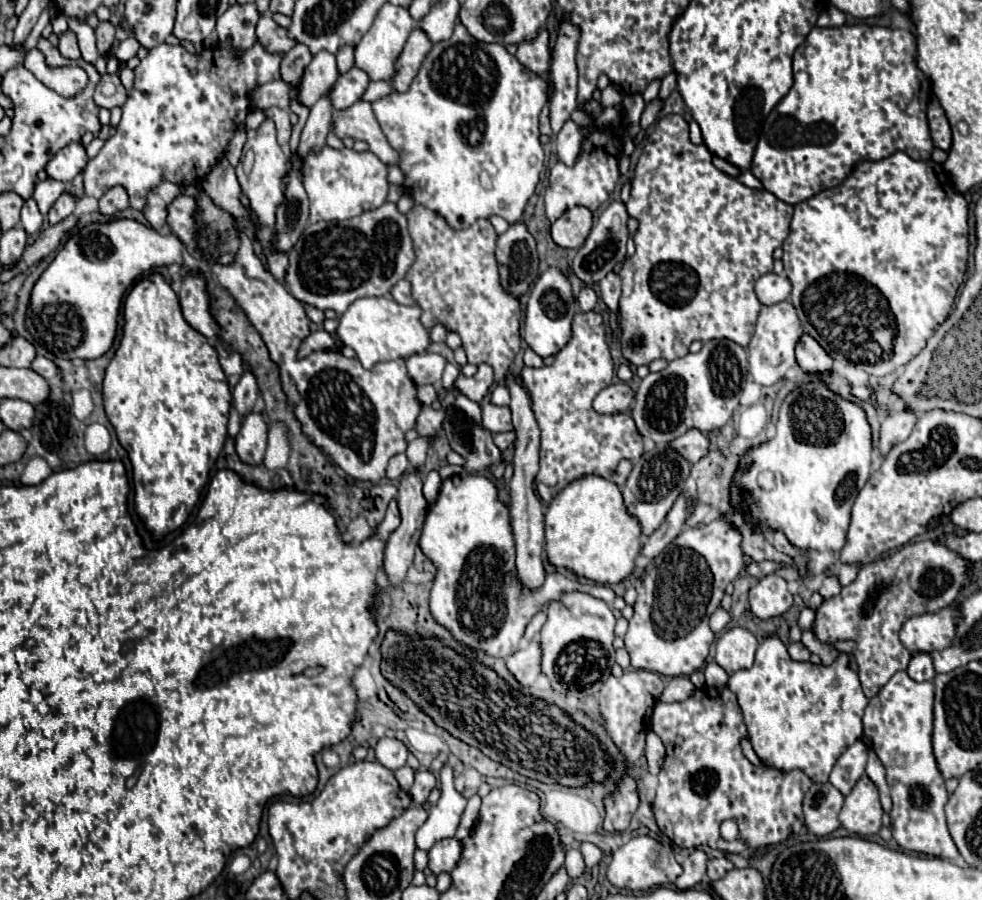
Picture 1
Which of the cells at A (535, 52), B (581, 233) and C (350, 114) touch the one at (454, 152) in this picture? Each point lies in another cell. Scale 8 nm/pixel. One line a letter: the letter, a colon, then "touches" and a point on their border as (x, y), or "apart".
A: touches (526, 68)
B: apart
C: touches (385, 134)

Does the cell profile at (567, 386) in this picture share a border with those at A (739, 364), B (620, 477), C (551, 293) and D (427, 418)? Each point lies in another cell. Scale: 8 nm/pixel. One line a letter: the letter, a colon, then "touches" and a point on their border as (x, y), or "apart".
A: touches (636, 427)
B: touches (618, 463)
C: touches (570, 333)
D: apart

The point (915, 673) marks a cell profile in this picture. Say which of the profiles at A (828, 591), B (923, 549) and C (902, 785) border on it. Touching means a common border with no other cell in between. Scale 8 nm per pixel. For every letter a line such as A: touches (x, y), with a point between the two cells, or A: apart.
A: apart
B: touches (908, 661)
C: touches (916, 680)

